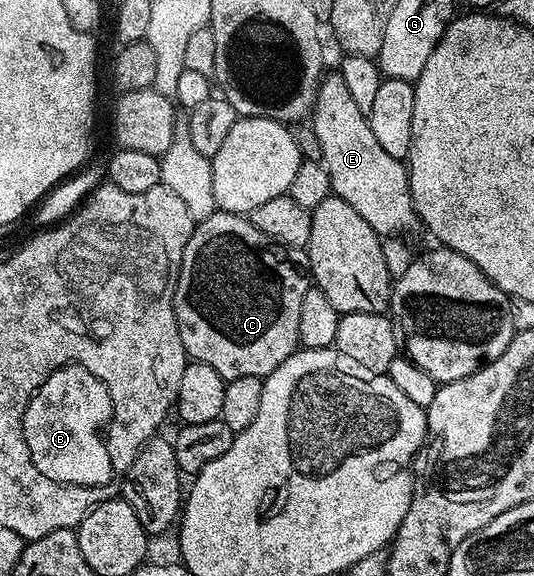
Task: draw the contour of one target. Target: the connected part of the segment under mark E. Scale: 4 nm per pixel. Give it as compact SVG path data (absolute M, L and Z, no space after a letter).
M338 72L328 73L320 82L309 124L321 143L321 161L331 181L334 197L345 200L345 204L354 208L357 216L362 216L365 224L381 236L399 236L404 233L402 230L417 226L408 167L377 144L367 116L357 108Z

